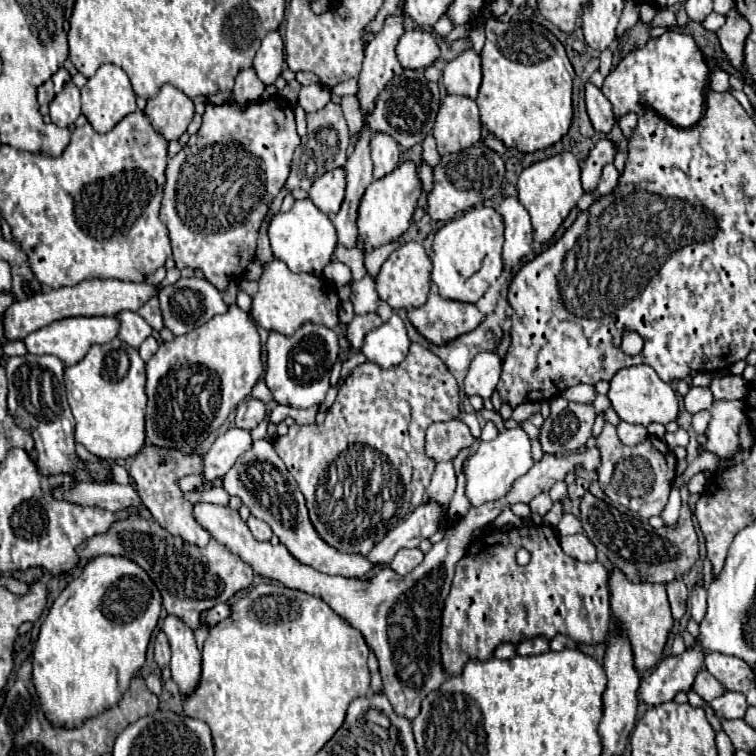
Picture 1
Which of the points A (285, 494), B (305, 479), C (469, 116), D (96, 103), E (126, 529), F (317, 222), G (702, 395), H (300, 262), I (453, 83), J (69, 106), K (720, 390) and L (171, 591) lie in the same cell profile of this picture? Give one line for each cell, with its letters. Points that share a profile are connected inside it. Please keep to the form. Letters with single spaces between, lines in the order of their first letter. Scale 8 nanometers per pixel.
A
B
C
D
E L
F H
G
I
J
K

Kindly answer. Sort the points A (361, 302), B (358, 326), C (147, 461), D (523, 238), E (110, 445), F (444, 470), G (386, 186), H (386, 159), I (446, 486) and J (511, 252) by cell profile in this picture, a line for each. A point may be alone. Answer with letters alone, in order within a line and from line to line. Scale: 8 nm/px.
A
B
C
D J
E
F I
G
H

